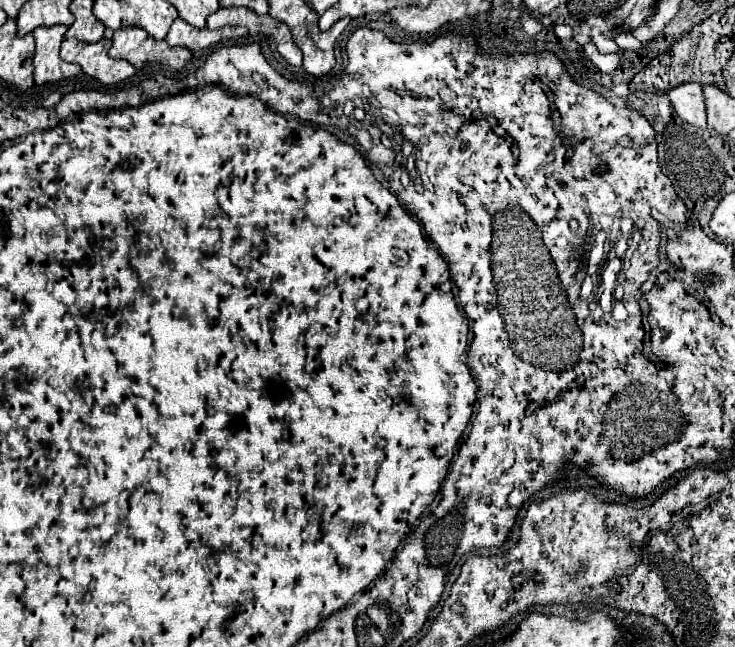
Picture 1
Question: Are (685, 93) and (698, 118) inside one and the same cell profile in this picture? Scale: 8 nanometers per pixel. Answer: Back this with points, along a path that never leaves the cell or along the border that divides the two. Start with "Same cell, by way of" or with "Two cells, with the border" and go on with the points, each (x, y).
Same cell, by way of (693, 106)

